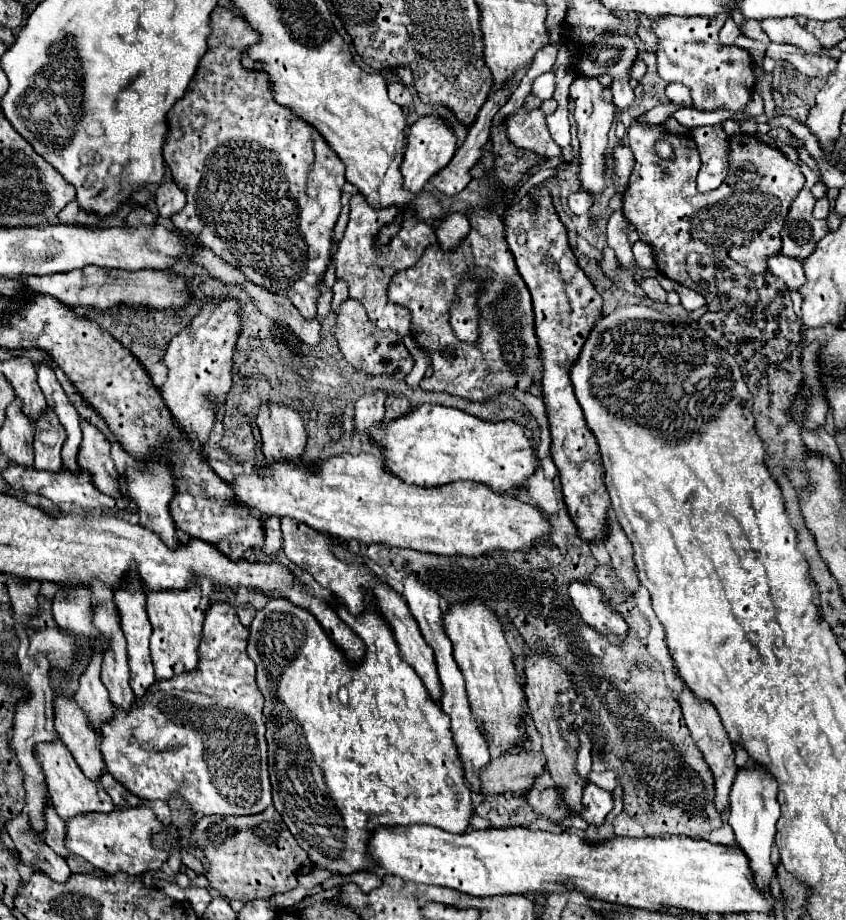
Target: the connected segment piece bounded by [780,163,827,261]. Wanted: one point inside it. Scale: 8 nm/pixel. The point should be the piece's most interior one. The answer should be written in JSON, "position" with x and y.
{"position":[798,242]}

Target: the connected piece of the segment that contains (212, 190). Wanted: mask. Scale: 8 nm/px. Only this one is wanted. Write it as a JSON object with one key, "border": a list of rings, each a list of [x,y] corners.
{"border":[[[217,7],[211,13],[211,27],[213,33],[209,37],[209,49],[203,55],[203,59],[199,61],[197,73],[191,79],[191,87],[185,91],[185,95],[175,103],[175,107],[169,111],[169,137],[167,137],[167,145],[163,149],[163,157],[167,167],[173,173],[173,181],[179,185],[179,189],[183,189],[187,193],[187,205],[181,213],[177,213],[177,217],[173,217],[173,225],[181,231],[189,231],[195,237],[201,239],[201,243],[205,247],[209,247],[215,255],[219,255],[223,261],[227,261],[229,265],[237,267],[251,283],[265,287],[267,291],[287,297],[305,319],[315,319],[317,317],[317,299],[321,295],[319,291],[319,283],[325,277],[327,265],[331,263],[331,249],[333,249],[333,227],[337,223],[337,217],[341,213],[341,187],[345,183],[345,165],[341,159],[337,159],[337,153],[333,153],[333,149],[329,147],[329,143],[325,141],[325,137],[307,121],[303,121],[301,117],[297,117],[289,107],[279,105],[273,99],[273,85],[269,81],[269,75],[265,71],[249,71],[243,67],[241,57],[245,53],[247,47],[259,43],[261,35],[257,31],[251,29],[251,25],[235,11],[225,9],[225,7]]]}

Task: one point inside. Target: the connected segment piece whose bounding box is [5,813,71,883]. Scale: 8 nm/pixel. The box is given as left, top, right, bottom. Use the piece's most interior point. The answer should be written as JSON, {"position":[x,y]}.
{"position":[33,849]}

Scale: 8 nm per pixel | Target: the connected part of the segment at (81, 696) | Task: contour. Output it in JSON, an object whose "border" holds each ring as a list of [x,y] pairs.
{"border":[[[97,649],[91,655],[83,675],[79,677],[79,689],[73,697],[77,701],[77,705],[83,711],[87,711],[87,715],[91,719],[91,727],[95,727],[95,729],[99,729],[99,725],[103,721],[107,721],[113,713],[109,693],[99,679],[99,671],[101,671],[101,651]]]}

